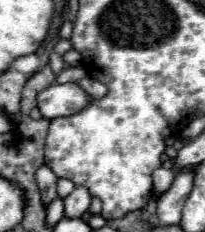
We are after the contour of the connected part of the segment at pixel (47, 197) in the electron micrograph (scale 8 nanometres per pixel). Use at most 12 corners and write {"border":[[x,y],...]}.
{"border":[[48,168],[36,170],[42,200],[48,206],[56,194],[58,176]]}

